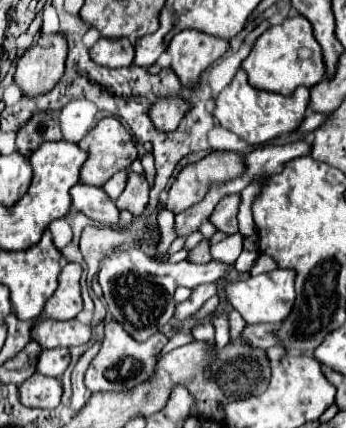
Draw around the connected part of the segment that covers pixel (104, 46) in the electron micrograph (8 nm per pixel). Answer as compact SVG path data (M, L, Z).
M100 38L90 48L90 58L106 68L120 68L134 62L134 46L128 38Z

